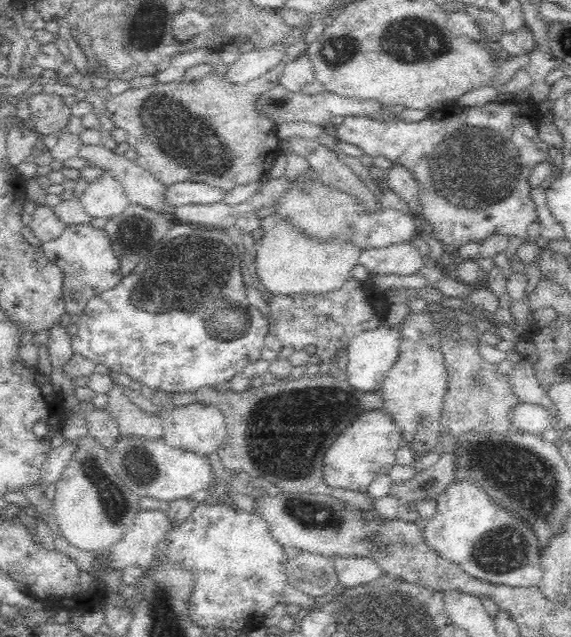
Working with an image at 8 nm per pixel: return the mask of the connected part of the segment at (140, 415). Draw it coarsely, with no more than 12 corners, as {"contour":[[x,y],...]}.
{"contour":[[121,386],[107,395],[106,411],[123,437],[162,439],[156,413],[134,405]]}

